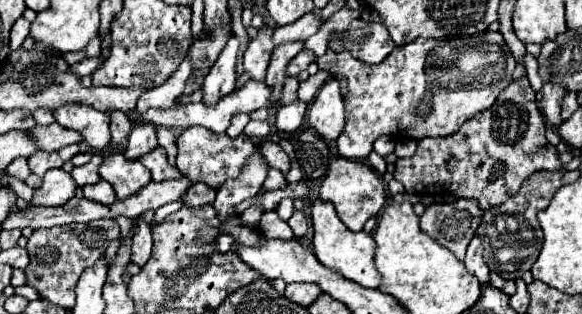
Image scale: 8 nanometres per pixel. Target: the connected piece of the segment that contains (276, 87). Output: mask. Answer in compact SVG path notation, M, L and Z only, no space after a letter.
M293 42L293 44L281 44L281 48L273 50L269 68L267 68L267 80L265 84L271 88L271 112L279 108L281 92L283 92L283 82L287 78L287 64L295 54L303 50L303 42Z

